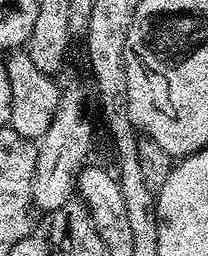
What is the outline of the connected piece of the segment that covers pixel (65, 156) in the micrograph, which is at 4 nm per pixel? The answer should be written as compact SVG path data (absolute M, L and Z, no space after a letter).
M71 82L62 87L49 132L37 139L37 168L31 181L31 201L34 209L54 212L61 204L72 201L77 190L79 171L88 165L91 154L91 118L83 107L83 90Z

